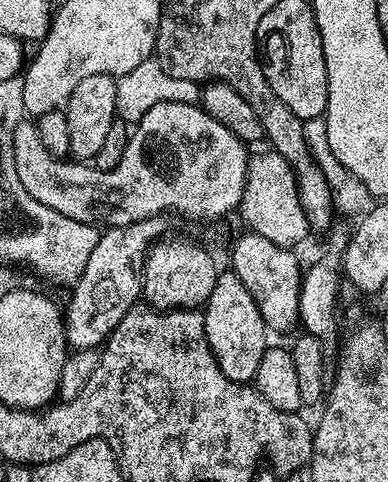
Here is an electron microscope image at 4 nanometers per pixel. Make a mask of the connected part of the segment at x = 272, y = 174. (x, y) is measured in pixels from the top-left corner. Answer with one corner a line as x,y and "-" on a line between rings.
265,149
262,155
250,154
239,215
250,219
248,230
252,234
267,237
267,241
275,241
280,247
293,249
298,246
296,243
310,238
309,222
297,192
297,177
292,165
278,151

